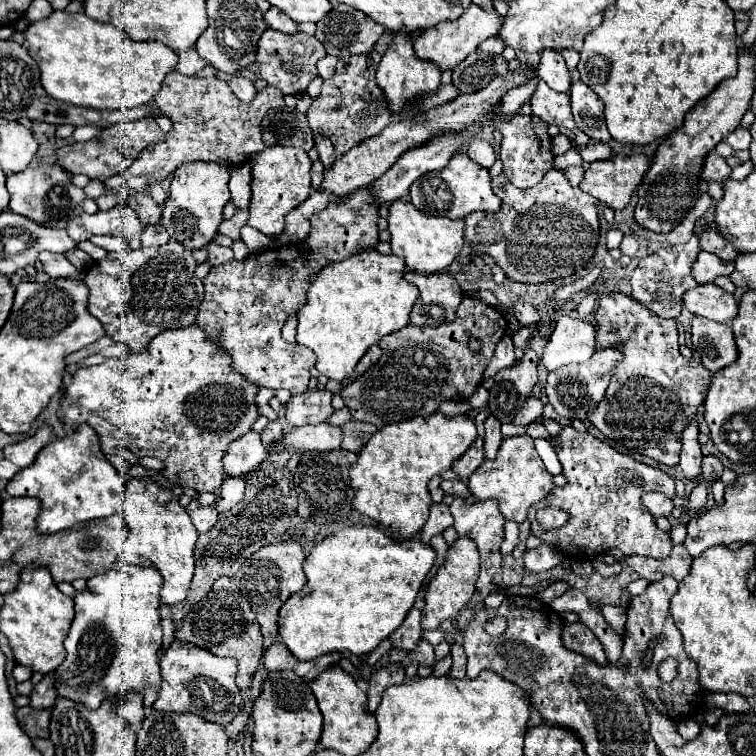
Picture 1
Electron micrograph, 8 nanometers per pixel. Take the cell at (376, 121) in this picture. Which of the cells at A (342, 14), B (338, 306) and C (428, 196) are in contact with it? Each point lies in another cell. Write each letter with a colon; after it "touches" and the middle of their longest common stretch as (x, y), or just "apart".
A: touches (364, 53)
B: apart
C: apart

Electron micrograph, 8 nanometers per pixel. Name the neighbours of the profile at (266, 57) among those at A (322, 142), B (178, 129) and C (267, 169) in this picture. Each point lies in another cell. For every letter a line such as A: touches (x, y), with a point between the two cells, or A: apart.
A: apart
B: touches (276, 88)
C: apart

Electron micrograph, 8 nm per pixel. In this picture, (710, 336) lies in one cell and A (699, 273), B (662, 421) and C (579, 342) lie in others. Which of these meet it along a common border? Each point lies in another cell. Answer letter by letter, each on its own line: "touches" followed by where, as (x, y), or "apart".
A: apart
B: touches (706, 367)
C: apart

